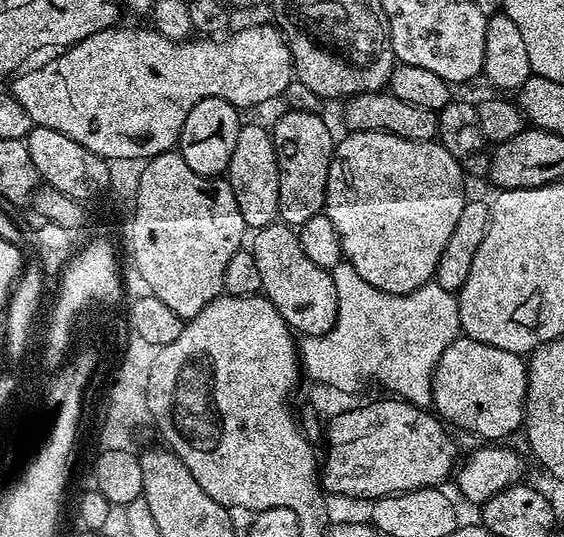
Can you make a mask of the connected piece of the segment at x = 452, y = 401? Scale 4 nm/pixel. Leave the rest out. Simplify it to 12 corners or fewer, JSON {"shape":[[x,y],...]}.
{"shape":[[463,336],[432,406],[484,440],[521,429],[528,363]]}

